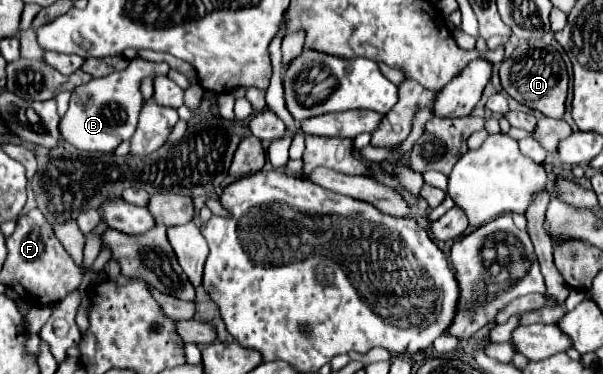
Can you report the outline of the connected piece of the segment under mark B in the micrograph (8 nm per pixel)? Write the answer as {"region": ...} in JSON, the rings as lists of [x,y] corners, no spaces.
{"region":[[[141,58],[130,60],[124,71],[114,71],[106,77],[92,79],[72,91],[70,107],[60,117],[60,133],[64,141],[82,151],[114,151],[122,141],[130,139],[136,131],[140,110],[142,109],[142,93],[140,83],[145,77],[156,77],[168,73],[168,65],[149,62]]]}

